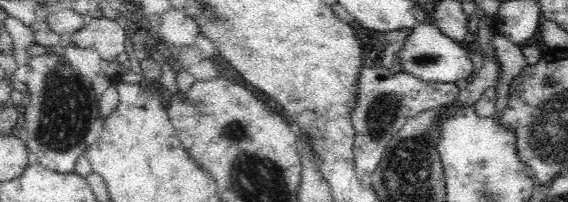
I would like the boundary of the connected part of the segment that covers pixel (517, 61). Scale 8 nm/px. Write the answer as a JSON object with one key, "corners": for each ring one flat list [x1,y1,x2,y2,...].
{"corners":[[494,32,491,44,494,47,494,54,497,56,499,68,501,68,501,77,499,83,495,85,497,90,497,101,495,101,495,113,493,118,499,122,500,113,507,105,508,93,510,91,511,80,523,71,529,64,521,52,521,48,511,43,507,38]]}

